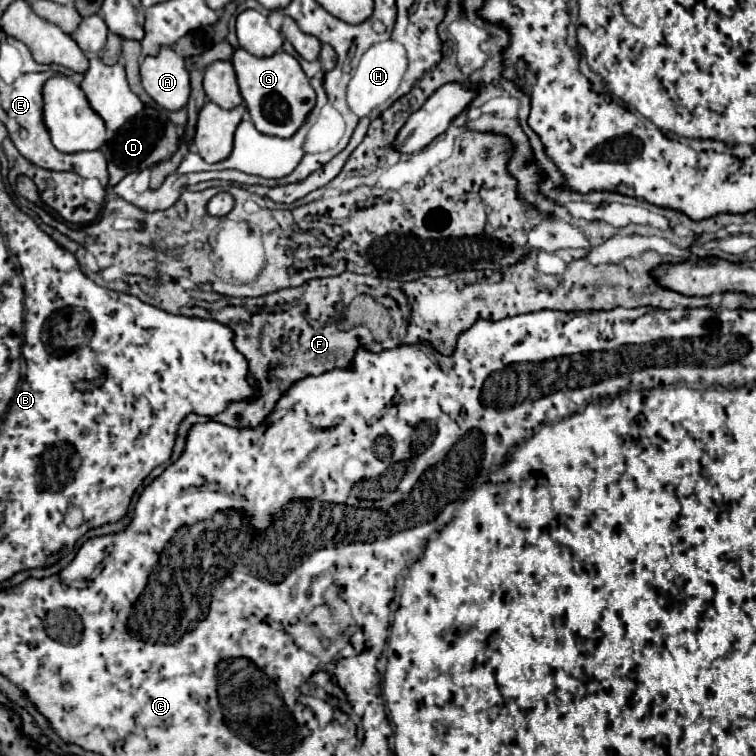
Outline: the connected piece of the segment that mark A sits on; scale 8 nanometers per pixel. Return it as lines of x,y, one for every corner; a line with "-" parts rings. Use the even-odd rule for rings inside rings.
161,46
157,56
143,60
141,82
145,92
165,110
181,110
189,100
185,60
169,46

